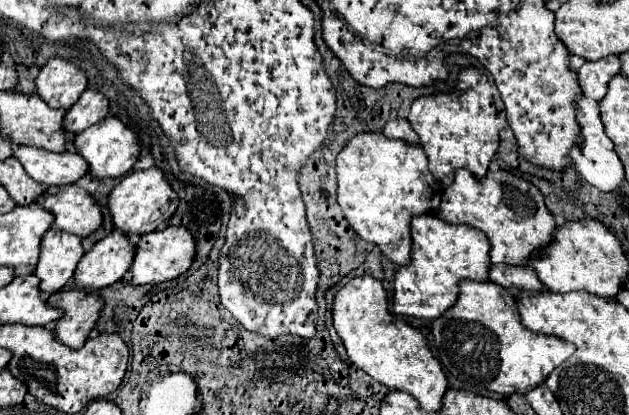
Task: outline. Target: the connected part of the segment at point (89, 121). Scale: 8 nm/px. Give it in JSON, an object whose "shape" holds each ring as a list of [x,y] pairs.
{"shape":[[[87,88],[77,104],[67,110],[63,118],[63,126],[71,134],[79,134],[89,126],[101,122],[109,114],[109,100],[105,94]]]}

